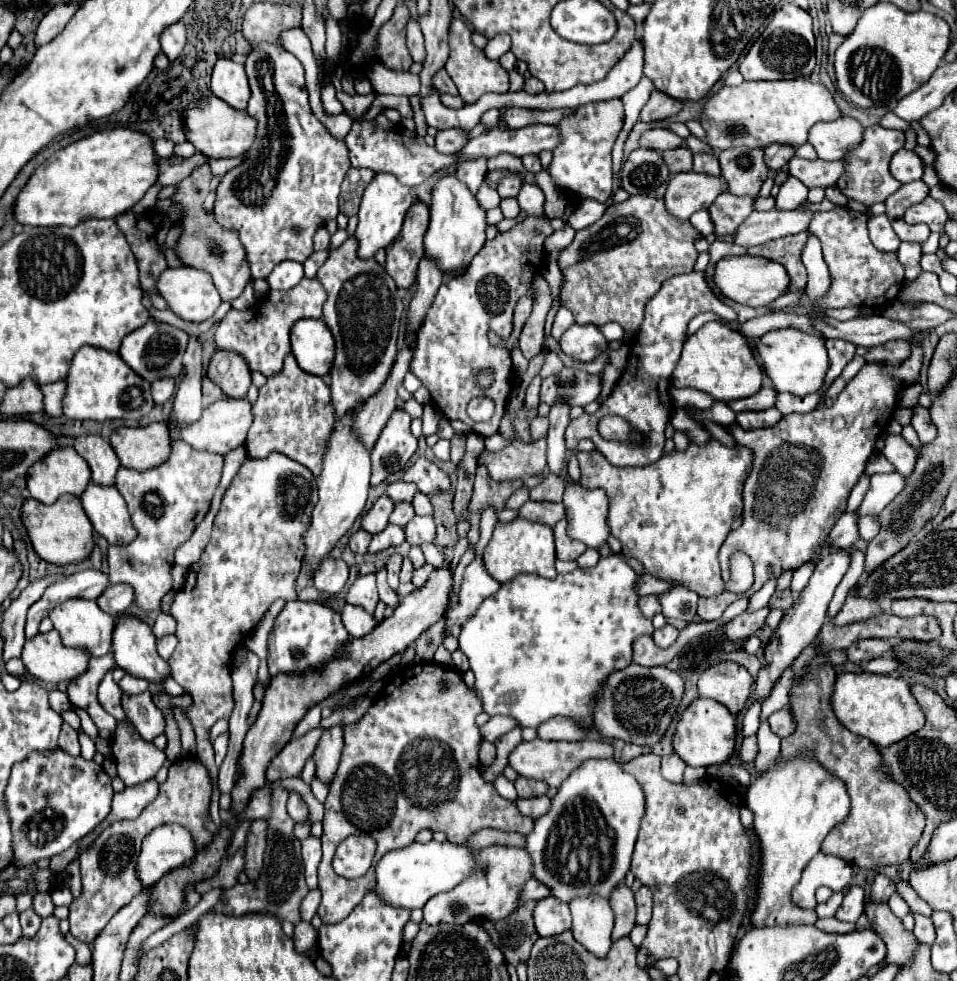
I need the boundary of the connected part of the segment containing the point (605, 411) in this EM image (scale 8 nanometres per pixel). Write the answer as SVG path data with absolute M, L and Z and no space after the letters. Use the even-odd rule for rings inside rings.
M690 272L672 276L664 282L656 298L648 302L644 322L632 342L632 356L628 366L624 368L620 382L614 386L612 394L604 400L598 412L594 414L582 414L580 418L572 420L566 428L566 448L574 450L578 440L590 438L596 448L614 464L614 466L648 466L656 462L664 452L664 428L672 414L672 402L668 396L670 386L670 374L676 368L676 362L682 352L682 344L686 340L686 326L688 322L702 312L714 312L724 320L736 320L736 312L720 302L712 290L708 288L702 272ZM602 416L620 416L624 418L632 428L638 430L640 436L644 436L638 442L618 442L618 440L604 440L600 438L596 426Z

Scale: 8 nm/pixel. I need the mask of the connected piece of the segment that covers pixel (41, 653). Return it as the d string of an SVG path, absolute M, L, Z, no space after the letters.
M50 630L48 634L36 634L32 640L26 640L22 662L34 678L56 684L84 674L90 654L64 646L58 630Z

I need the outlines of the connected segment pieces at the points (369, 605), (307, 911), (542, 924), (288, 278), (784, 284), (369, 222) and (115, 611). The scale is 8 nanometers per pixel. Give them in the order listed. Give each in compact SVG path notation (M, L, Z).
M368 574L358 578L346 596L346 602L352 606L364 608L368 614L374 614L374 608L378 604L378 590L376 590L376 576Z
M310 890L308 896L302 900L302 906L300 906L300 916L304 922L310 922L312 916L316 914L316 908L320 904L320 892L318 890Z
M554 896L540 900L534 908L534 924L540 936L556 936L568 930L572 926L568 904Z
M280 262L274 266L274 270L270 272L270 276L266 278L266 282L270 284L272 290L288 290L292 286L296 286L300 280L304 278L304 268L300 262Z
M748 254L726 256L714 268L714 284L730 300L738 304L746 304L750 308L762 308L784 294L784 290L788 288L788 274L784 274L784 266L766 258L756 258Z
M390 174L374 176L374 180L364 190L360 212L358 212L358 228L354 234L358 240L358 250L356 250L358 258L362 260L372 258L378 250L386 248L400 234L400 228L410 204L412 204L412 196L408 186L400 186L396 178L392 178Z
M110 584L108 590L104 590L104 594L96 602L106 614L118 616L136 602L136 594L134 588L128 584Z

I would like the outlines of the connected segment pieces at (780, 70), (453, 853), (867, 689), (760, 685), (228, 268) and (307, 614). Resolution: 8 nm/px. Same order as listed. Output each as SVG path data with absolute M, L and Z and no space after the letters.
M784 4L756 38L746 58L740 62L740 74L744 80L782 80L782 78L808 78L816 66L814 56L814 32L812 16L796 4Z
M412 842L406 848L392 850L382 856L382 860L376 864L376 884L372 892L384 902L394 908L414 910L422 908L428 898L432 898L438 892L450 890L452 886L460 884L468 874L472 872L472 852L462 848L460 844L450 842Z
M842 672L836 676L834 692L832 692L832 708L834 714L844 726L872 744L886 748L908 734L914 734L924 726L924 714L912 700L910 686L902 678L894 678L888 674L870 674L870 672Z
M836 550L832 554L824 554L824 558L816 564L814 568L814 574L808 582L808 586L800 592L800 596L794 600L794 606L784 614L782 622L778 624L778 628L774 630L770 642L764 646L764 666L760 668L756 680L754 680L754 686L752 686L752 698L756 702L764 702L772 688L776 686L778 678L782 676L782 672L792 666L794 658L810 644L818 638L820 634L820 628L822 624L826 622L826 610L828 610L828 604L832 600L832 594L836 590L836 586L840 584L844 572L848 570L848 564L850 564L850 552L848 550Z
M208 164L198 166L182 184L178 184L178 192L172 196L172 202L182 204L182 208L184 208L184 212L182 212L184 232L178 240L176 250L184 264L208 272L214 280L218 294L222 296L222 300L232 302L242 294L246 280L250 278L250 270L248 270L248 264L244 258L244 248L240 246L240 240L236 238L236 234L224 230L222 226L216 226L216 222L212 222L212 214L206 214L202 210L202 202L210 192L210 180L212 180L210 166Z
M286 602L286 606L282 608L282 612L276 616L274 628L268 636L268 672L270 676L276 676L278 672L302 672L306 668L314 668L314 666L322 666L324 660L328 662L332 656L336 656L340 652L340 648L348 642L348 632L340 620L340 614L334 612L328 606L322 606L318 602Z

